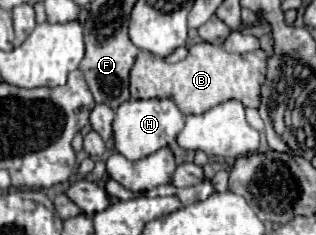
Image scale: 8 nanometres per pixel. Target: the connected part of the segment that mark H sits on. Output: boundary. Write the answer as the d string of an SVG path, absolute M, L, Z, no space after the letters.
M150 98L150 100L128 100L114 116L114 144L116 150L128 160L142 160L160 148L170 146L180 130L184 128L184 114L170 98Z

